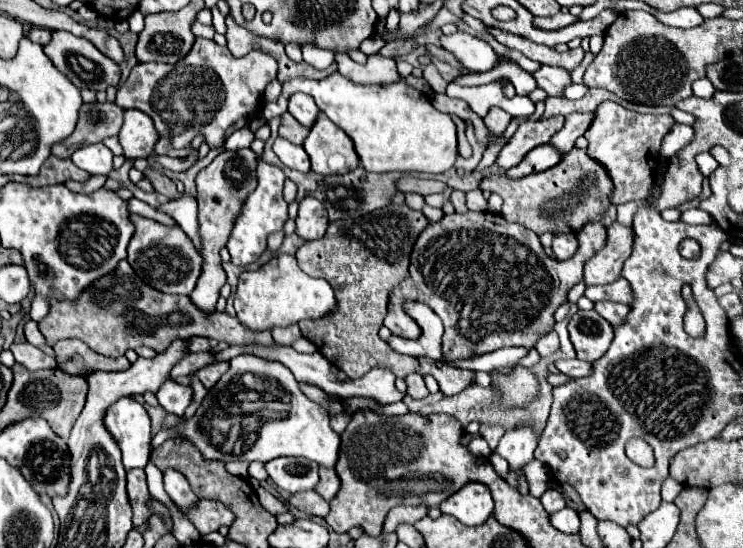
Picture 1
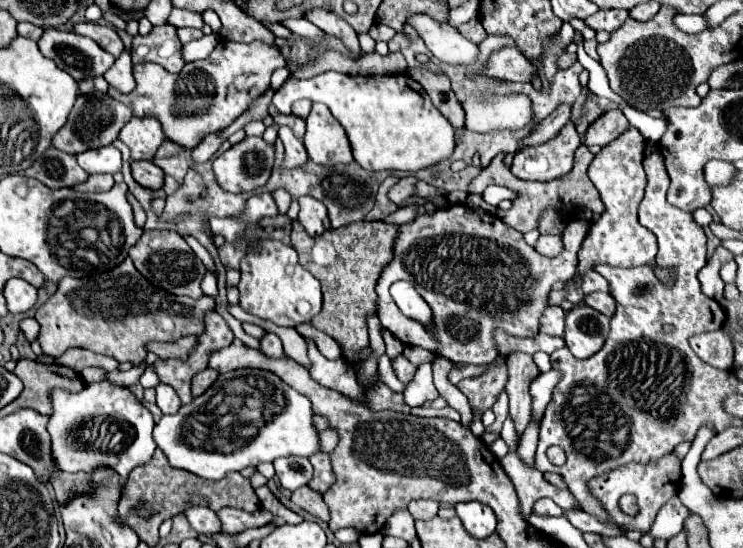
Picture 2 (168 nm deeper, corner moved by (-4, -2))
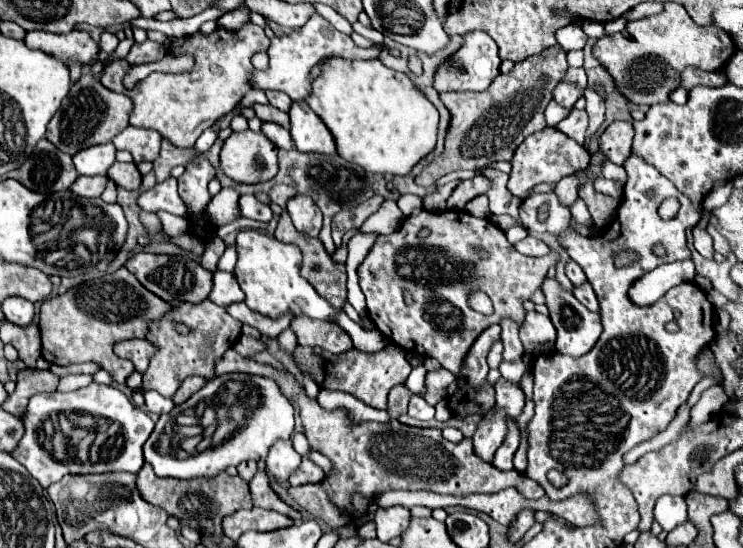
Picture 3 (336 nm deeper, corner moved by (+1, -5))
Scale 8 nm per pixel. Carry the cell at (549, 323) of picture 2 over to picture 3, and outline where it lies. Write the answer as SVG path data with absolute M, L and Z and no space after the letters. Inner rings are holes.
M528 312L524 328L520 330L520 340L526 346L526 352L532 352L536 344L542 342L554 342L556 340L556 328L546 314L538 312Z

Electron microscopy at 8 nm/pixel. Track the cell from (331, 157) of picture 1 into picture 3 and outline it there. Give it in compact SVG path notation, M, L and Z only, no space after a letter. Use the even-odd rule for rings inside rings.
M294 102L290 108L290 134L300 152L336 154L336 142L326 124L306 102Z

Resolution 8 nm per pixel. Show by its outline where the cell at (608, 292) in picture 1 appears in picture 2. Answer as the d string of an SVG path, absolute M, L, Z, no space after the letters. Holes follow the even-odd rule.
M585 271L583 275L583 293L593 293L593 291L607 291L607 281L603 281L603 277L599 277L595 271Z

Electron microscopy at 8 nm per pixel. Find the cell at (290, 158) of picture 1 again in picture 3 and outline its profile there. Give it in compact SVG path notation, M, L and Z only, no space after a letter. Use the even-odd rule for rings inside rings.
M264 122L262 124L262 132L266 134L266 138L270 138L278 148L284 148L284 150L292 150L294 148L294 142L292 142L292 136L286 128L282 128L280 124L274 124L274 122Z

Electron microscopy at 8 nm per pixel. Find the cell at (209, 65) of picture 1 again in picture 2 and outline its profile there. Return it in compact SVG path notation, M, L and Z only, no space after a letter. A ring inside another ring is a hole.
M221 39L207 59L185 65L179 75L167 73L155 63L133 65L133 77L137 83L135 89L127 95L117 91L111 91L109 95L125 105L131 105L137 117L157 117L169 141L179 143L185 149L195 149L205 135L229 127L251 101L269 89L271 73L285 65L285 57L275 45L267 45L263 41L235 43ZM239 75L243 75L243 91L233 85Z

